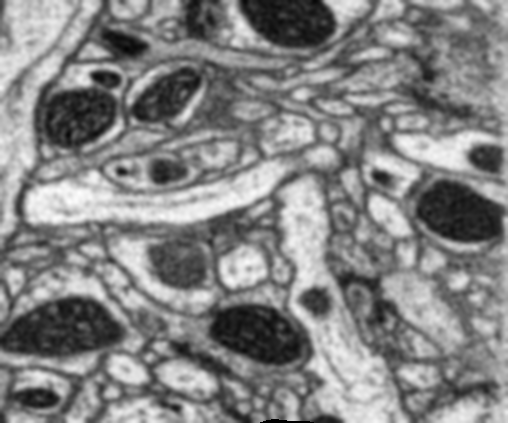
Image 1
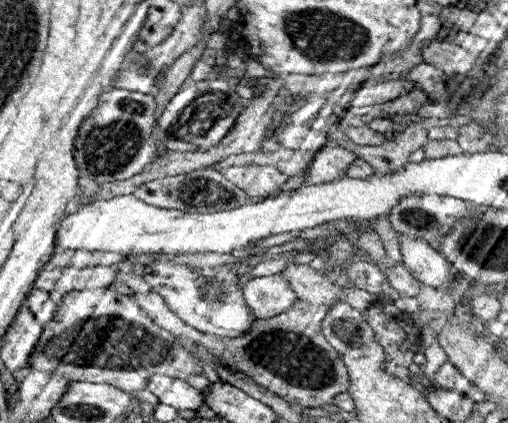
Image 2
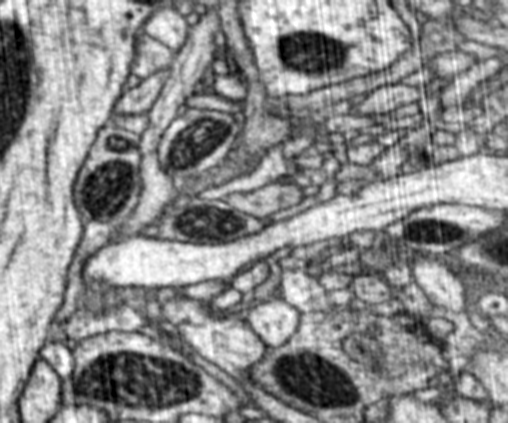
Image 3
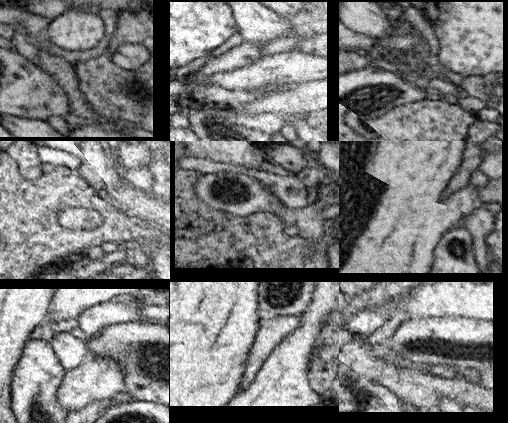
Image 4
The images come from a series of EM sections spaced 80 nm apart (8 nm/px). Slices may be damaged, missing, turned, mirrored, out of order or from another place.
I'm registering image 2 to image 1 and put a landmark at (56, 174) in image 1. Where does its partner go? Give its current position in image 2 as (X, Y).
(87, 199)

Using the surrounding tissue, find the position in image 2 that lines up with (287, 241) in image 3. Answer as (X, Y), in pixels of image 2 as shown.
(284, 219)

